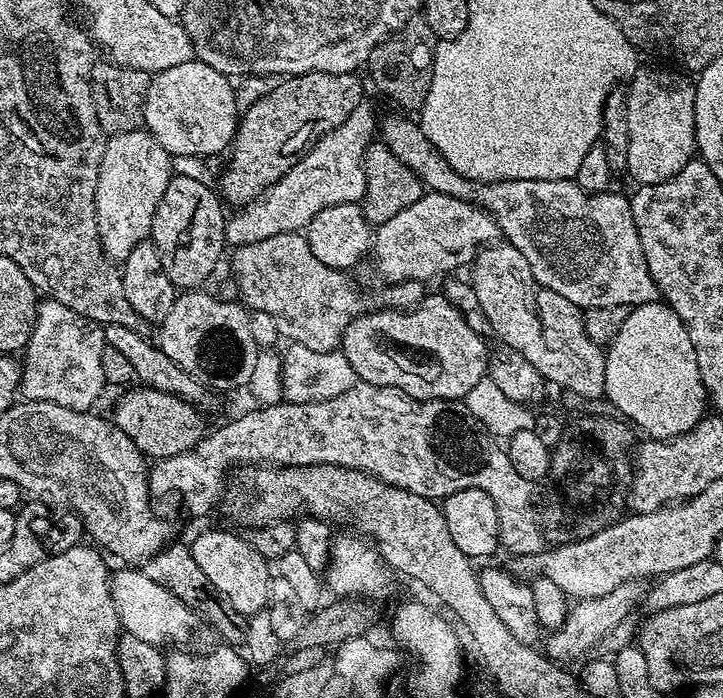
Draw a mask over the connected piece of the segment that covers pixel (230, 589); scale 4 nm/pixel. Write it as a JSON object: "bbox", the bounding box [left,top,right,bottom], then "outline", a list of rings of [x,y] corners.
{"bbox":[190,528,270,617],"outline":[[[212,528],[204,532],[190,544],[194,554],[194,562],[202,569],[202,574],[214,582],[214,586],[222,593],[228,605],[238,614],[249,617],[256,612],[263,612],[268,607],[270,573],[269,561],[264,559],[258,550],[247,539],[235,536],[232,532],[223,532],[220,528]]]}

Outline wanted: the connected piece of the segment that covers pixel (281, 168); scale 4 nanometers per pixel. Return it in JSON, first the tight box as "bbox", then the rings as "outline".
{"bbox":[218,72,364,206],"outline":[[[307,72],[301,76],[288,76],[277,88],[265,91],[255,97],[248,109],[243,109],[236,125],[236,135],[232,137],[230,151],[227,153],[228,165],[220,176],[218,192],[229,205],[243,206],[258,198],[269,188],[274,186],[285,174],[292,169],[298,157],[311,145],[317,136],[324,136],[330,130],[342,126],[346,118],[362,103],[360,96],[364,88],[360,85],[359,75],[356,72],[330,74],[329,72]]]}

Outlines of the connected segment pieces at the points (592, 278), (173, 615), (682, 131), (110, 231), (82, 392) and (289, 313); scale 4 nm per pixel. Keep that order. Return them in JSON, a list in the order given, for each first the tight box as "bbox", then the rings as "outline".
[{"bbox":[378,114,657,309],"outline":[[[396,114],[400,116],[388,116],[379,121],[378,136],[387,148],[392,151],[394,158],[398,158],[398,162],[402,162],[402,166],[410,166],[410,170],[414,170],[414,174],[418,174],[418,178],[424,184],[425,189],[429,192],[441,192],[442,194],[450,194],[454,198],[462,198],[470,200],[473,204],[479,204],[480,207],[490,213],[496,220],[496,225],[500,228],[501,237],[507,243],[513,244],[522,254],[522,258],[526,258],[526,263],[530,266],[530,274],[534,274],[534,278],[544,288],[554,290],[554,294],[558,294],[562,298],[566,298],[566,302],[570,302],[578,309],[593,308],[594,306],[626,306],[631,309],[638,304],[648,304],[651,300],[657,299],[656,283],[654,278],[650,278],[650,270],[646,266],[646,258],[640,249],[640,239],[638,238],[638,230],[634,226],[634,214],[632,213],[632,201],[627,195],[623,196],[615,190],[607,190],[604,192],[587,192],[579,187],[575,179],[570,180],[467,180],[462,174],[458,174],[446,162],[446,158],[439,152],[431,142],[426,138],[426,134],[421,130],[419,123],[415,119],[407,120],[407,115]]]},{"bbox":[110,566,198,646],"outline":[[[120,566],[117,572],[115,569],[111,573],[110,579],[114,608],[127,635],[142,638],[142,642],[150,642],[157,646],[168,644],[171,640],[191,638],[198,617],[178,597],[170,594],[166,586],[158,586],[158,582],[146,578],[146,574],[136,566]]]},{"bbox":[625,66,696,185],"outline":[[[644,66],[639,67],[628,86],[630,88],[626,90],[625,100],[627,102],[627,122],[628,122],[628,148],[627,148],[627,175],[630,174],[636,181],[637,185],[646,184],[654,185],[658,182],[668,181],[670,178],[678,174],[679,170],[682,170],[684,165],[688,164],[694,158],[696,149],[696,127],[694,126],[694,98],[696,97],[696,86],[693,79],[678,71],[674,68],[669,68],[666,66],[660,66],[664,68],[644,68]]]},{"bbox":[96,130,174,262],"outline":[[[137,130],[107,137],[104,145],[104,157],[98,174],[98,190],[96,191],[96,217],[98,218],[98,234],[104,247],[104,254],[109,261],[122,262],[134,250],[134,246],[149,239],[154,222],[154,210],[166,194],[166,186],[174,175],[174,160],[168,151],[146,130]]]},{"bbox":[19,299,106,412],"outline":[[[41,299],[33,333],[22,352],[22,371],[19,391],[23,399],[54,402],[70,410],[87,412],[92,403],[106,391],[102,374],[102,350],[105,347],[104,329],[82,314],[74,314],[62,302]]]},{"bbox":[232,232,369,352],"outline":[[[300,232],[274,234],[262,238],[260,242],[250,242],[235,249],[232,256],[232,276],[236,279],[236,288],[240,291],[239,299],[253,313],[261,312],[272,319],[272,324],[293,344],[308,346],[312,350],[335,352],[339,349],[340,339],[346,326],[356,317],[369,311],[368,300],[352,285],[347,271],[339,268],[328,268],[326,262],[314,258],[310,250],[307,235]]]}]

